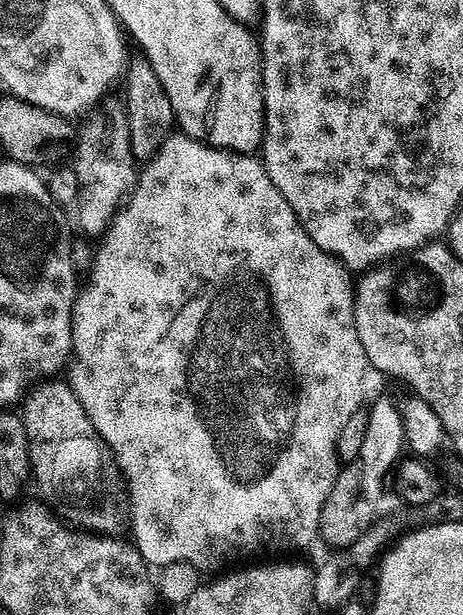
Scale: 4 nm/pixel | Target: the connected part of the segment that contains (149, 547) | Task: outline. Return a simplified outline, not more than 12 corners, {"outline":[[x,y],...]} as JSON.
{"outline":[[172,133],[69,384],[133,546],[320,538],[369,364],[254,154]]}

